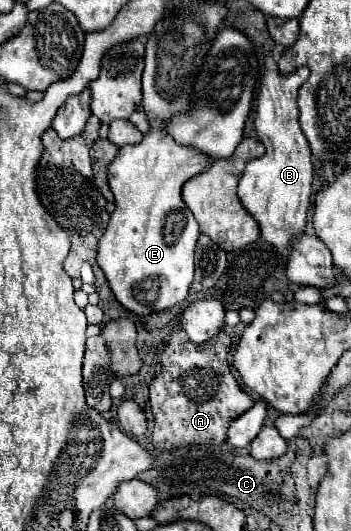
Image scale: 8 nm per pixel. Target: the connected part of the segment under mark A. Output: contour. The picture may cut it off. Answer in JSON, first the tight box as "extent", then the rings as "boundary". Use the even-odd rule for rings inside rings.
{"extent":[150,330,254,450],"boundary":[[[182,330],[170,336],[160,358],[162,370],[150,384],[150,410],[154,414],[152,440],[158,450],[222,444],[230,424],[252,408],[254,400],[238,386],[228,364],[230,346],[232,340],[224,330],[218,330],[202,344],[194,344]]]}

